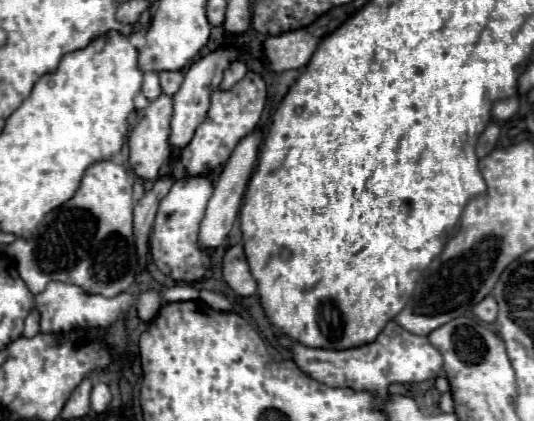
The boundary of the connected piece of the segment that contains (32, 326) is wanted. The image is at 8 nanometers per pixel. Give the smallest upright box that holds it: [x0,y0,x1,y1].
[24,310,40,338]

